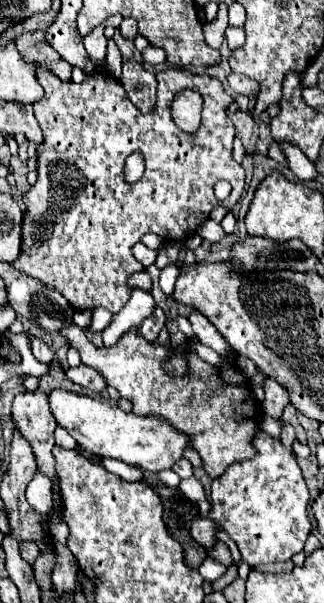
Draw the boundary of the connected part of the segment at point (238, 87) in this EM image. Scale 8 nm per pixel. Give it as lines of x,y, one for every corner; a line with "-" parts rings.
231,73
228,76
228,83
236,94
248,97
257,97
259,94
259,84
247,76
238,73

